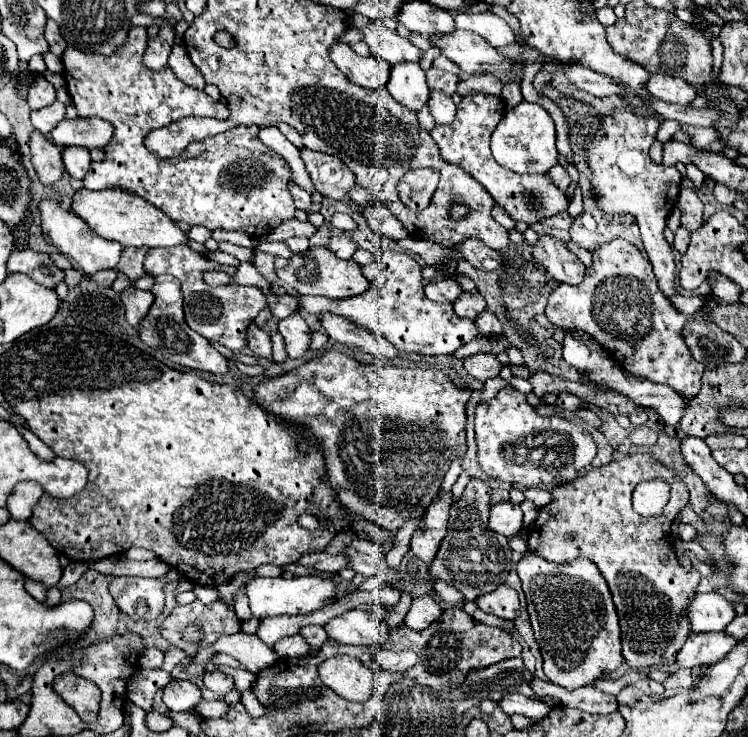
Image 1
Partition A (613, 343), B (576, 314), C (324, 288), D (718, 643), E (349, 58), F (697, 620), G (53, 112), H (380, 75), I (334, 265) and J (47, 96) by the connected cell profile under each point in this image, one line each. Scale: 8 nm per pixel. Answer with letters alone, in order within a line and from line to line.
A B
C I
D
E H
F
G
J

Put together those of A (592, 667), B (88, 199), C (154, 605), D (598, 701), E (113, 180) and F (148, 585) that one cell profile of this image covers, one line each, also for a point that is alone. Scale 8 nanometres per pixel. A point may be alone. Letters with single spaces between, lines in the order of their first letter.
A
B
C F
D
E

